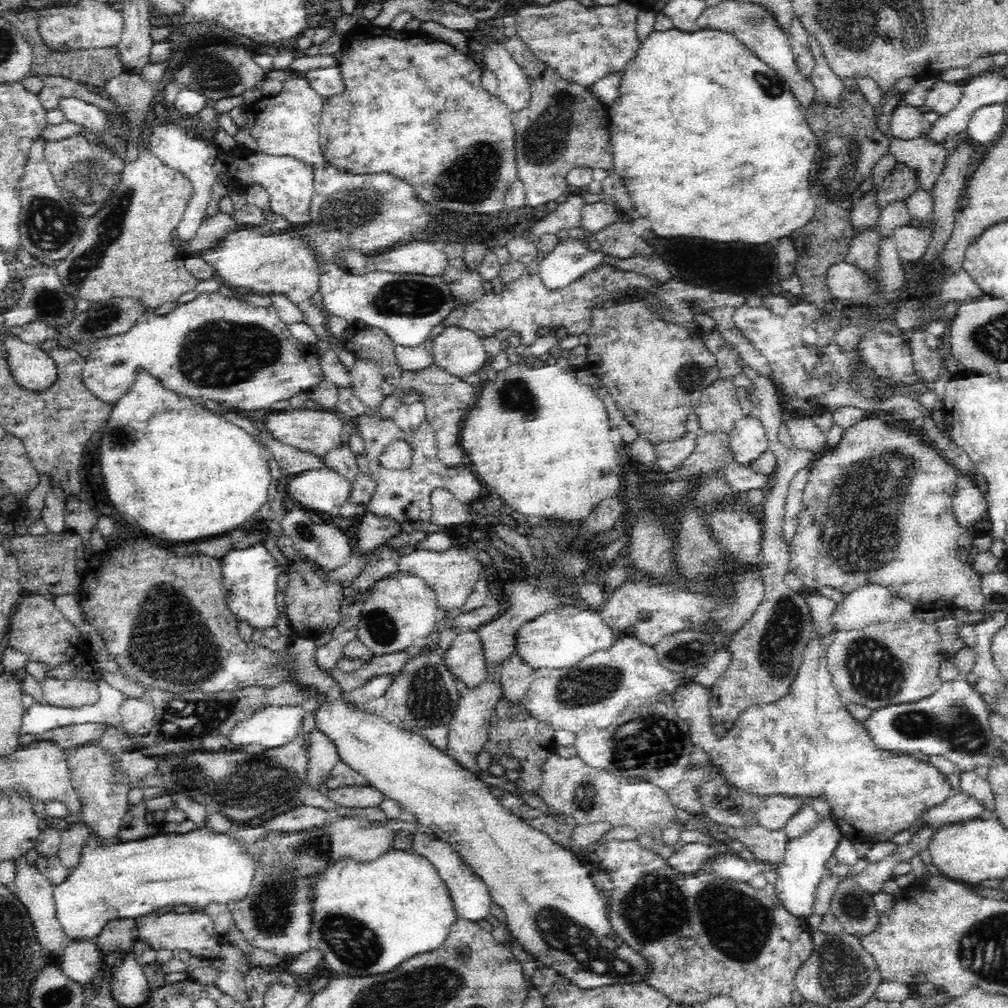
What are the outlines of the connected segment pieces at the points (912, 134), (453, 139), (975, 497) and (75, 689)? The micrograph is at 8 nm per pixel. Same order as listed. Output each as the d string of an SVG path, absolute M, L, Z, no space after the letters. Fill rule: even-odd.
M899 104L890 116L890 136L897 140L913 140L921 137L924 109Z
M374 23L354 26L345 34L342 46L337 52L338 71L342 79L342 90L323 98L320 130L320 147L324 158L332 166L354 175L392 174L404 180L414 191L415 196L434 211L446 209L467 214L496 214L504 210L505 194L512 181L518 177L516 158L517 131L516 114L498 96L489 94L483 85L484 65L479 58L462 53L454 45L422 30L393 30L378 27Z
M961 475L957 480L958 488L953 498L954 514L960 525L972 527L987 514L987 498L969 476Z
M46 677L41 681L43 702L52 706L89 706L99 697L96 682L66 681L65 678Z

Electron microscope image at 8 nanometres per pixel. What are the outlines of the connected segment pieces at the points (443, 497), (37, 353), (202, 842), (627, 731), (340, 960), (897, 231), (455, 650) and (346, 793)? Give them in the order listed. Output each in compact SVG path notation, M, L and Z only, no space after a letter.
M437 488L431 494L432 522L444 526L454 527L454 524L464 523L468 512L473 507L469 503L460 501L452 491L446 488Z
M3 326L2 330L8 351L7 362L18 383L28 390L43 391L50 388L58 376L56 359L38 344L25 344L18 340L9 328Z
M208 828L201 829L198 832L190 831L184 834L179 833L172 833L172 834L166 834L164 832L160 834L155 834L150 837L145 837L142 839L137 839L133 841L120 841L120 842L110 842L110 843L102 843L102 842L91 842L90 840L86 840L86 842L82 845L80 856L78 859L78 862L76 863L76 866L74 866L73 869L70 870L70 872L67 875L64 875L62 877L62 880L60 882L57 882L53 885L53 897L54 897L54 912L55 912L55 920L57 920L57 924L61 926L62 933L65 934L65 940L66 944L64 944L65 948L68 944L74 944L74 942L98 942L98 938L100 938L100 934L102 934L102 930L106 928L106 924L108 922L112 922L112 920L122 920L124 918L136 918L141 917L142 915L148 914L150 911L156 911L159 908L162 908L164 906L168 905L178 905L178 904L188 904L190 906L197 906L198 908L201 908L201 906L204 906L205 904L208 904L209 902L216 901L220 902L222 904L225 904L226 900L230 900L230 898L240 898L243 894L246 894L247 886L250 884L251 881L251 874L253 873L253 864L250 864L250 862L246 862L246 860L249 860L245 854L241 853L241 845L238 842L235 842L231 836L229 836L229 833L216 833L212 832Z
M660 699L643 702L640 706L622 707L614 722L606 728L586 725L577 736L577 756L586 763L606 769L619 777L666 790L683 780L684 768L691 764L691 754L695 747L686 719L678 715L671 702Z
M391 849L370 864L340 860L326 870L316 884L314 895L318 906L314 906L312 948L320 948L322 966L337 975L360 978L392 972L413 956L444 946L450 928L457 920L450 893L430 861L402 850Z
M914 222L895 228L890 239L898 249L899 257L904 262L920 261L930 245L930 239L923 234Z
M477 631L456 634L444 659L452 673L467 686L476 686L485 675L483 648Z
M337 786L328 787L324 792L326 800L338 804L342 808L364 808L380 804L384 796L373 786Z

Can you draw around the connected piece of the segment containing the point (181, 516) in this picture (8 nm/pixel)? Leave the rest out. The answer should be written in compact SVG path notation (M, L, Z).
M141 371L126 392L111 403L106 422L100 427L102 438L98 460L103 484L114 508L134 518L152 536L170 542L194 542L208 536L238 530L266 502L270 485L269 454L240 426L212 412L182 394L168 390L162 379Z

